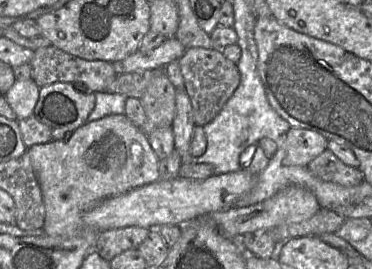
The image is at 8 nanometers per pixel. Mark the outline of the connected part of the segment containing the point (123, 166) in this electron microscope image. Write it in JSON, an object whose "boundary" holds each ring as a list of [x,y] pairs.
{"boundary":[[[114,114],[76,129],[67,141],[50,141],[27,149],[39,183],[44,209],[44,234],[86,238],[95,250],[100,232],[84,225],[85,213],[107,198],[159,181],[159,158],[148,136],[125,114]]]}

